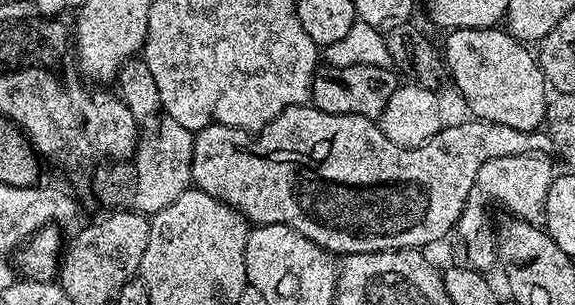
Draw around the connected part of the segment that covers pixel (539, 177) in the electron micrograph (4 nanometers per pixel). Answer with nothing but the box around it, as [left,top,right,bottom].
[461,154,556,230]

